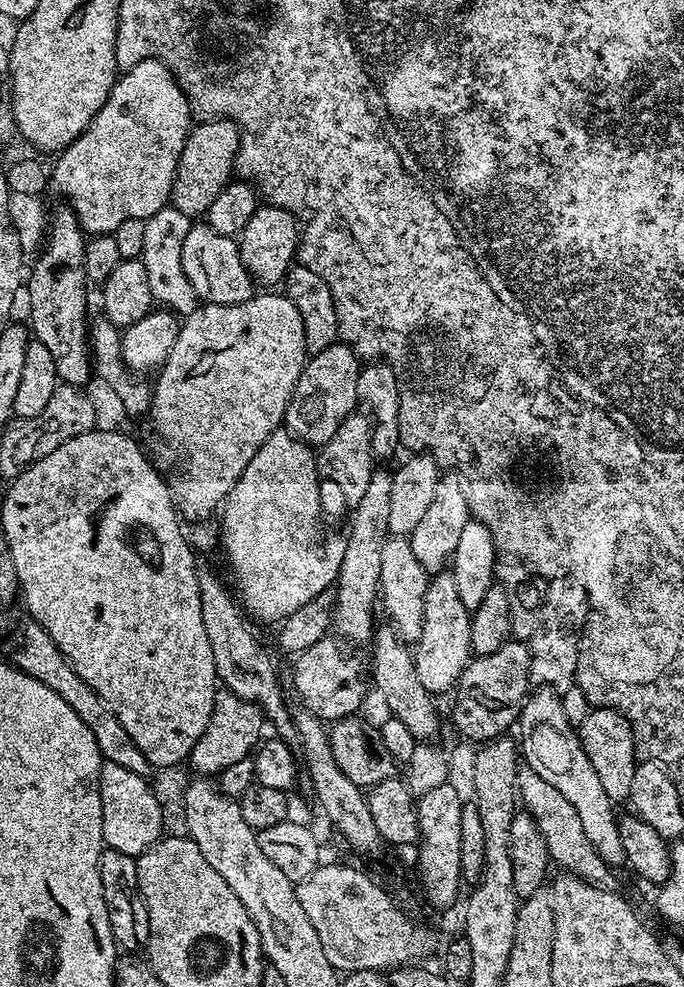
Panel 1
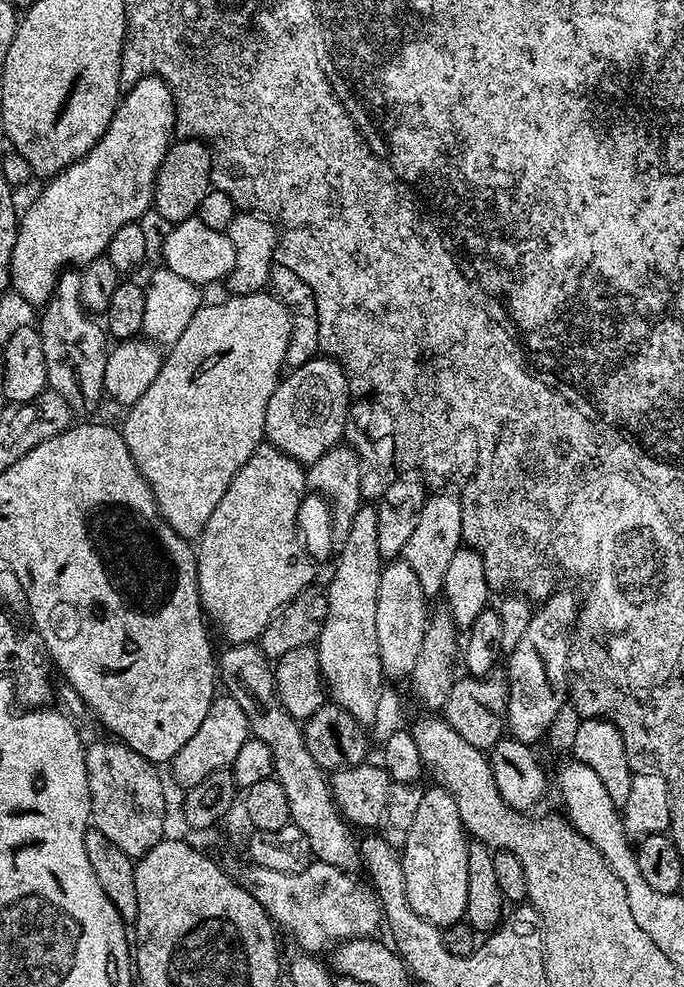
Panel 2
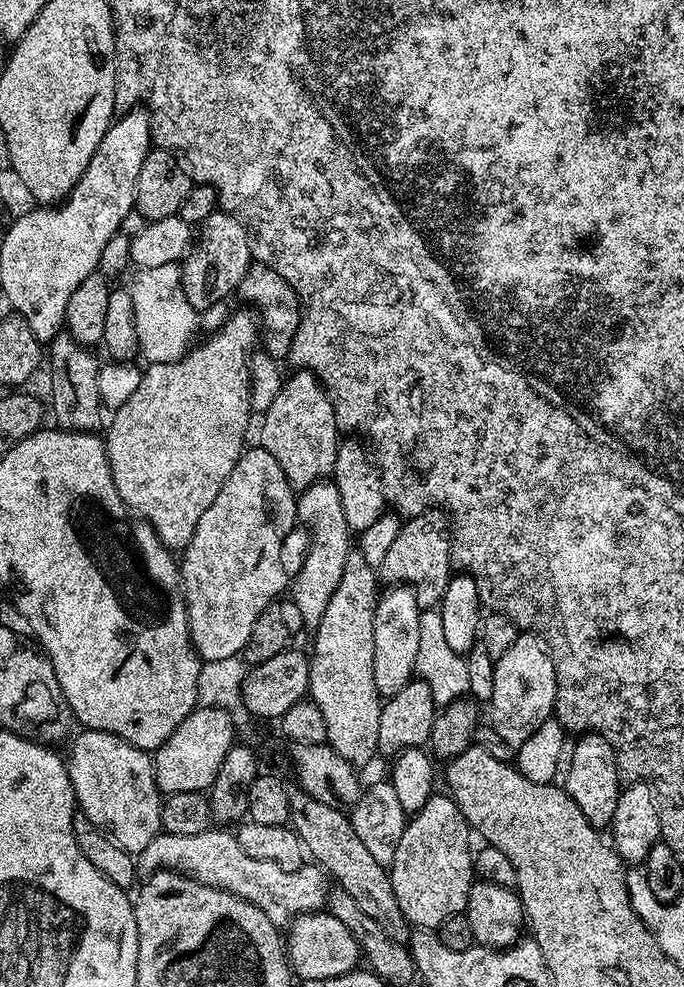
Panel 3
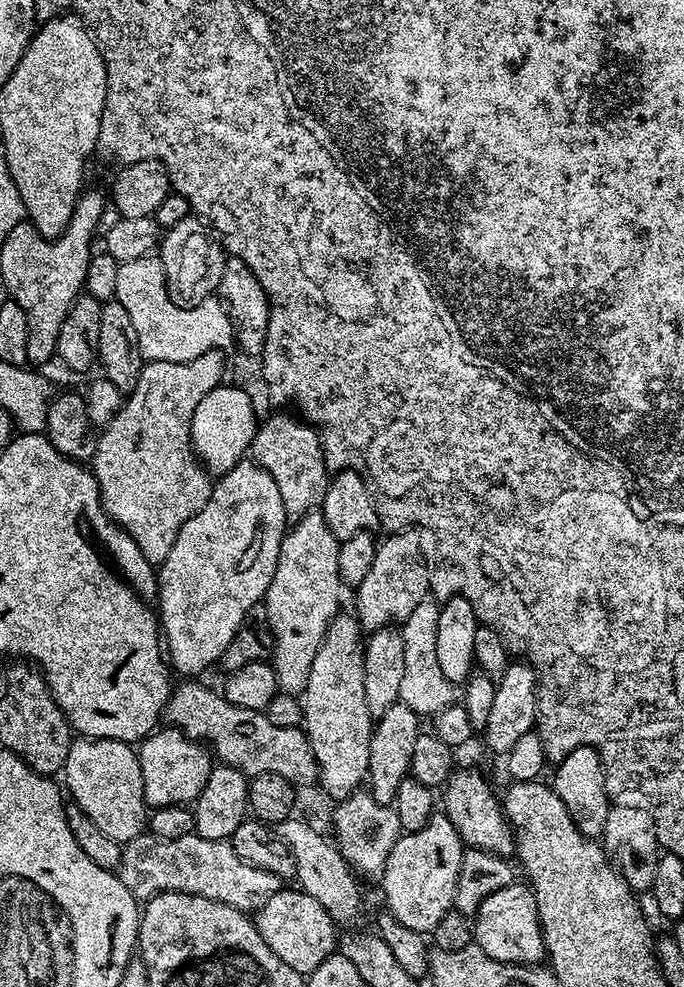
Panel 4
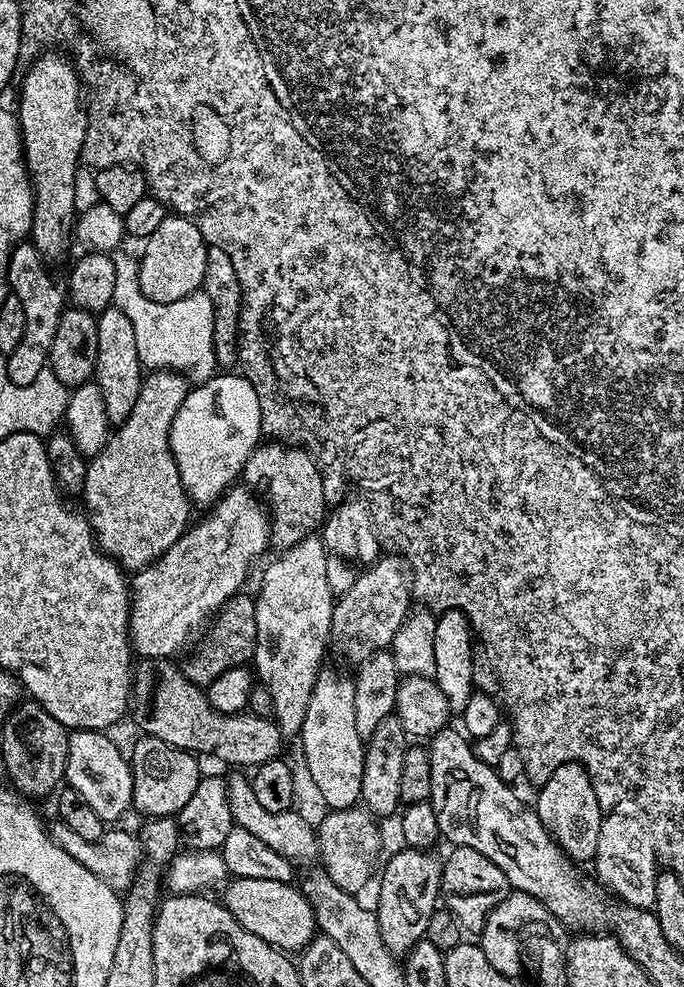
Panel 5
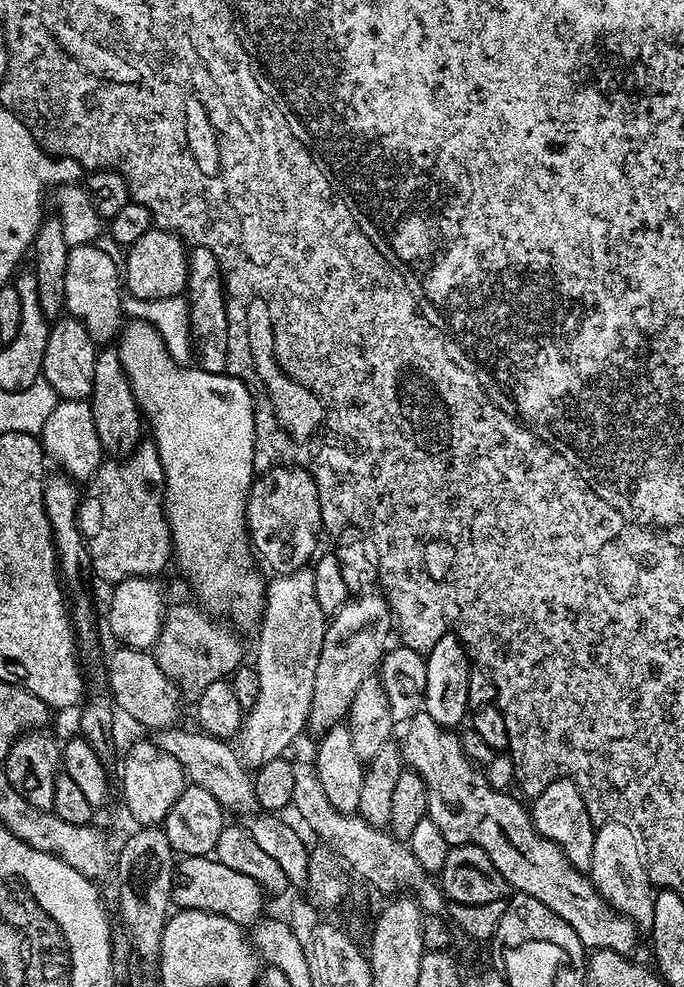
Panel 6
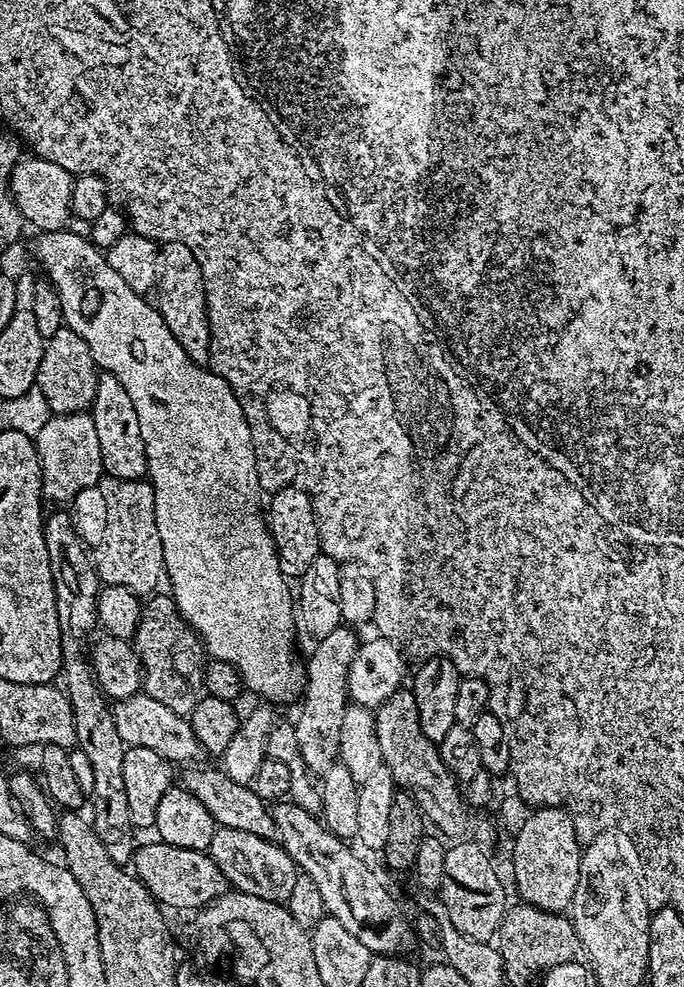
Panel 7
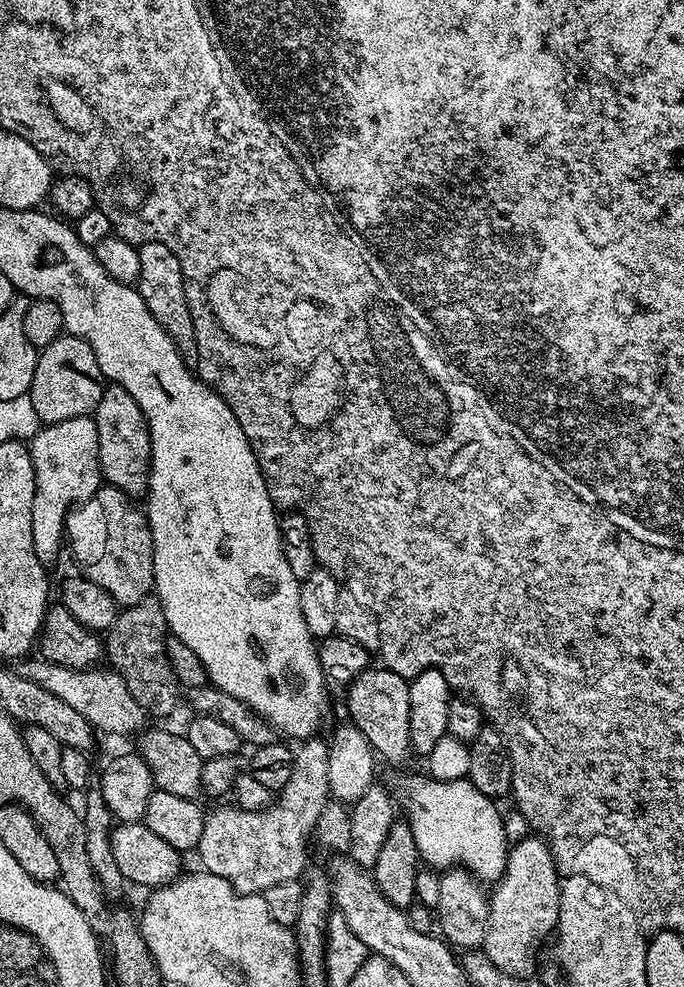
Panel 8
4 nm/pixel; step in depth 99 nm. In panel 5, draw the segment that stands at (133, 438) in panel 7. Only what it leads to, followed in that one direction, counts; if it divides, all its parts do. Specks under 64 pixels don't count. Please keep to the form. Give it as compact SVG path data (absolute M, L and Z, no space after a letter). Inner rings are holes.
M115 306L103 308L96 316L98 326L98 354L94 383L102 390L102 402L106 402L106 418L109 425L119 426L130 418L134 402L138 402L140 387L144 381L140 364L137 343L134 338L134 327L126 314Z

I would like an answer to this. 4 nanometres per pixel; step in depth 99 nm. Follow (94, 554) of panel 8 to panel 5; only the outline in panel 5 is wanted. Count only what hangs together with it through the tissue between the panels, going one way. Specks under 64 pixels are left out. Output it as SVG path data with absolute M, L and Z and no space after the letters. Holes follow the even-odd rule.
M149 371L140 387L138 402L134 402L134 410L130 410L130 418L126 418L126 422L109 435L106 446L102 446L102 450L88 460L82 493L88 523L92 525L100 551L125 570L145 568L166 554L166 550L178 542L189 523L190 501L170 450L170 428L190 391L190 384L183 378L179 371Z

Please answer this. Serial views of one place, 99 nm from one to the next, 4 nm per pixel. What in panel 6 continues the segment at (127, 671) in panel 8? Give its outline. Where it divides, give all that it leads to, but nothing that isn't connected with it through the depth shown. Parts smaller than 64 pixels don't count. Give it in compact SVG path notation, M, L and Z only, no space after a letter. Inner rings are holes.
M176 604L173 608L171 605L165 611L164 625L154 645L154 655L162 674L166 674L188 702L195 702L210 682L231 677L246 660L241 633L227 623L219 624L213 613L192 604Z

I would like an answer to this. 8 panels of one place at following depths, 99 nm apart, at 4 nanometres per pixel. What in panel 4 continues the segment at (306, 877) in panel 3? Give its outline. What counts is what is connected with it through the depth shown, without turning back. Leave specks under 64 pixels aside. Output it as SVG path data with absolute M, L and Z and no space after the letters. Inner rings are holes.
M151 834L135 836L129 844L121 847L118 875L122 886L130 890L130 894L137 902L147 902L160 892L181 892L210 898L214 902L222 902L226 906L234 906L239 912L247 913L261 908L282 888L281 877L270 874L266 870L258 870L258 866L250 866L242 862L242 858L238 858L234 846L229 841L211 840L195 834L173 840L161 840L159 836Z

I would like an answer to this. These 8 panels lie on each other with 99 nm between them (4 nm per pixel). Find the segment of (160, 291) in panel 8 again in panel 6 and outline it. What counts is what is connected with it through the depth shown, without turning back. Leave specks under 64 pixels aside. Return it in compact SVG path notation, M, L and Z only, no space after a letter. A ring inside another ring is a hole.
M193 247L188 254L188 286L186 297L191 305L191 335L198 349L199 367L210 374L228 371L228 319L226 318L226 298L224 297L224 276L220 273L218 258L208 248Z

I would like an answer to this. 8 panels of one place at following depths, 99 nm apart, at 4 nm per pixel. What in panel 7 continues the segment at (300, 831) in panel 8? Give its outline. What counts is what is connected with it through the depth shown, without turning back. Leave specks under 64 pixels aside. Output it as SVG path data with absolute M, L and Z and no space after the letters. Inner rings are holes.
M341 626L327 638L315 641L312 657L306 660L306 679L304 694L299 705L300 713L294 717L298 734L298 750L302 754L302 762L309 773L322 774L332 764L337 763L340 751L338 737L342 730L342 714L348 707L348 671L351 660L358 647L358 639L351 627ZM217 827L207 853L237 892L254 894L263 900L284 902L294 888L297 866L275 839L267 840L258 834L247 833L246 830Z

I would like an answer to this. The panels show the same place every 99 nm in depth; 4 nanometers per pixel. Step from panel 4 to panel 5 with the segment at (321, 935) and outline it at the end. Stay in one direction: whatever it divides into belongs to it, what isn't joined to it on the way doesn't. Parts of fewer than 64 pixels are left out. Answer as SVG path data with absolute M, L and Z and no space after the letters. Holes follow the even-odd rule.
M270 878L229 879L223 885L222 903L234 914L234 918L250 934L258 934L268 944L285 954L296 954L317 935L316 919L310 910L310 902L295 883L270 882Z

